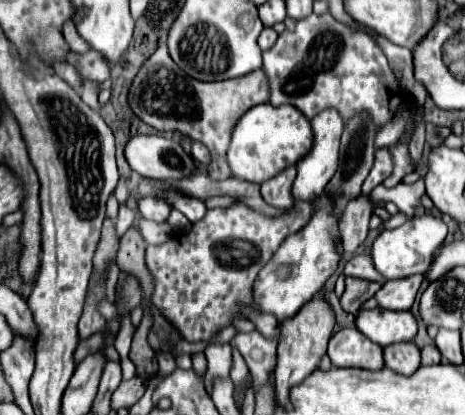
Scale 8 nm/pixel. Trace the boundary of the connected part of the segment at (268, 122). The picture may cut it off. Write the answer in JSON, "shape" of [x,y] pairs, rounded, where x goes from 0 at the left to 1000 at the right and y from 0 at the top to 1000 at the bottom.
{"shape":[[[561,248],[540,258],[505,301],[497,320],[497,345],[484,369],[488,398],[501,427],[566,441],[591,417],[609,412],[617,398],[634,398],[652,369],[669,354],[669,296],[643,263],[626,263],[626,253],[587,258],[583,248]]]}

